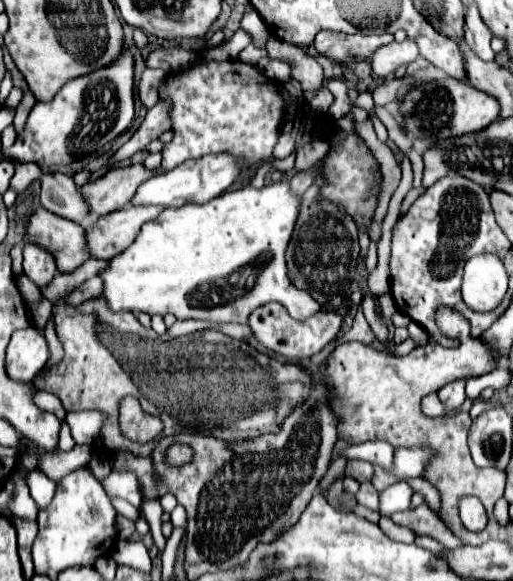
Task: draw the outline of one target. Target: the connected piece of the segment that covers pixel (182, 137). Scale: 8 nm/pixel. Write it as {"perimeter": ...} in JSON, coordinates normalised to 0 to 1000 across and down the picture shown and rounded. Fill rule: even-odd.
{"perimeter":[[[466,102],[396,105],[384,112],[372,112],[361,122],[329,129],[310,150],[310,174],[318,170],[333,170],[333,222],[337,222],[333,246],[318,250],[314,256],[318,291],[341,291],[357,277],[388,274],[404,263],[466,267],[466,274],[481,274],[481,281],[497,287],[501,281],[513,281],[528,270],[544,236],[552,194],[556,194],[552,188],[556,170],[540,143],[528,139],[520,129],[513,129],[497,112],[474,108]]]}

